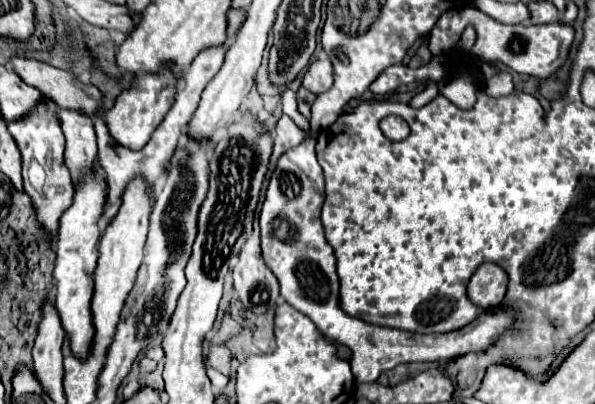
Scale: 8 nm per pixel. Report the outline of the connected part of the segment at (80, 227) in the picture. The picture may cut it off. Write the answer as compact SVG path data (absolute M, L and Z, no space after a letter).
M91 172L87 174L81 182L79 188L75 190L73 206L61 216L61 228L57 236L57 260L55 260L55 306L61 316L61 324L65 332L71 338L71 350L75 356L85 358L89 354L91 338L93 338L93 322L91 322L91 294L93 294L93 270L97 264L97 254L95 254L95 244L101 236L99 232L99 220L105 208L105 182L103 176Z

